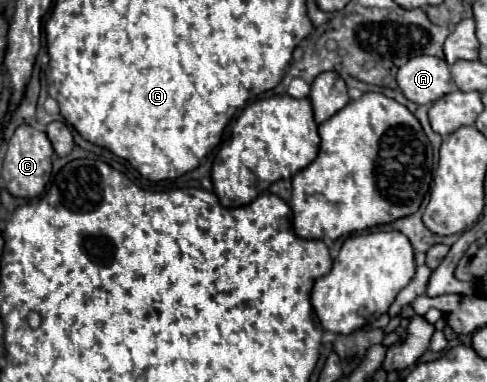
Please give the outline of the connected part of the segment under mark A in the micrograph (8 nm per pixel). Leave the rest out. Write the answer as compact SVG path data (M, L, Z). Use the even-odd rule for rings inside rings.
M419 55L397 71L397 85L403 95L419 105L433 103L443 95L455 91L445 59Z

